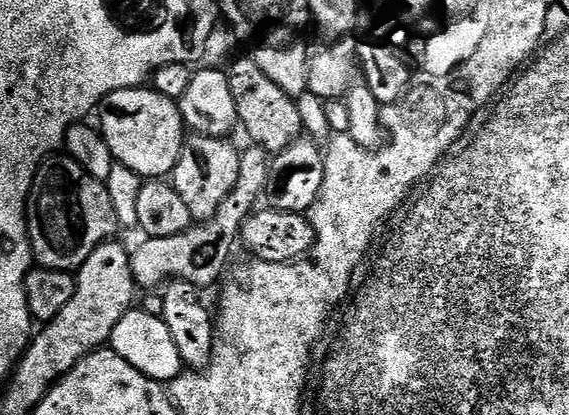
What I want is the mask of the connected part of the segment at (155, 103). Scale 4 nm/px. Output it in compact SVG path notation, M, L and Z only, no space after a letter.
M140 86L138 88L122 88L111 92L103 99L103 103L97 109L97 127L102 132L109 150L116 161L124 164L129 170L133 170L142 178L167 178L175 171L177 158L183 149L185 139L185 125L183 116L179 112L176 101L165 98L154 87Z

